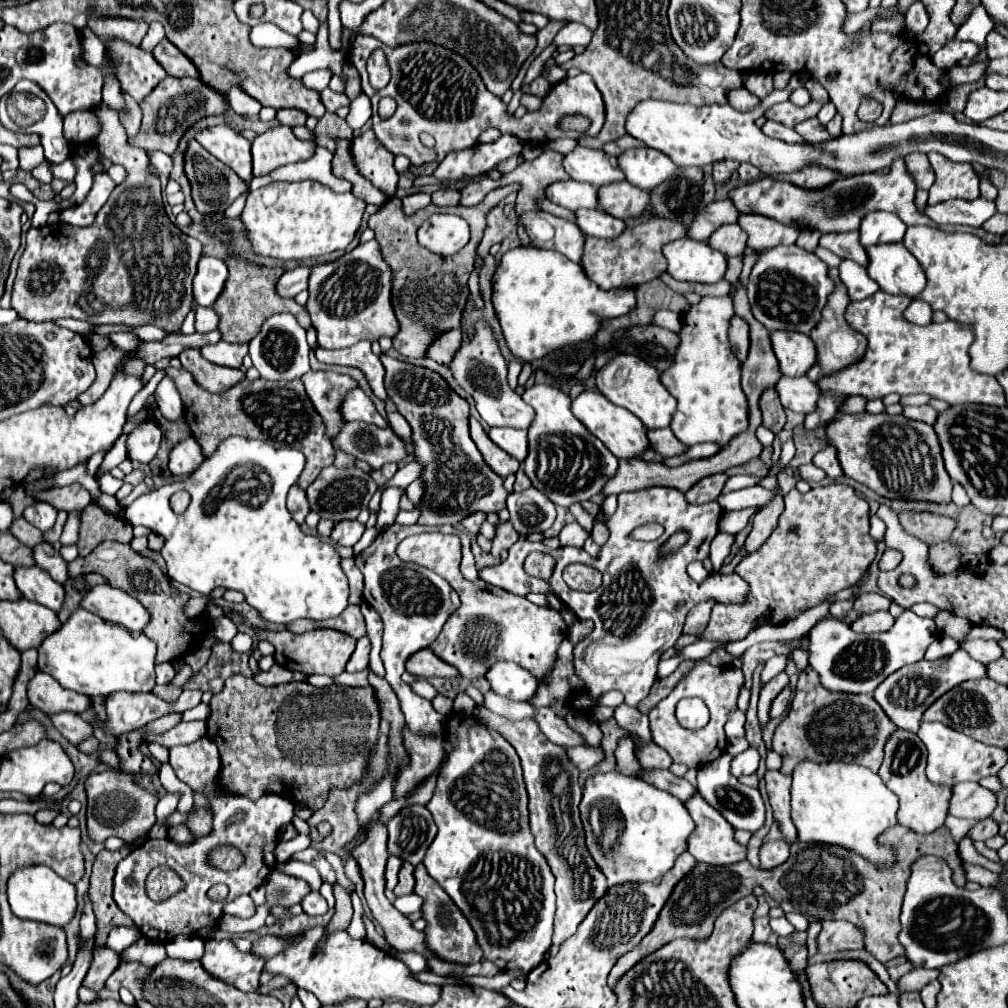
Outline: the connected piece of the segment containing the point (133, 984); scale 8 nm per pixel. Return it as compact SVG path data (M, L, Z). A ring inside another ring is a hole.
M121 963L113 975L107 979L107 989L109 991L119 991L121 987L127 987L133 997L139 1001L141 999L141 979L149 973L151 969L141 965L141 963Z

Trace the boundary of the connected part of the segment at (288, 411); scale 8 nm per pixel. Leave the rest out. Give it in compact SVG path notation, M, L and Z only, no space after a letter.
M167 367L169 377L175 379L175 385L181 393L183 405L185 405L185 421L193 431L193 437L197 443L201 441L201 451L205 457L209 457L217 445L231 437L241 435L247 439L261 439L267 433L283 433L285 443L299 449L307 463L299 476L297 485L305 491L319 475L319 471L335 461L335 451L331 447L331 441L325 435L325 423L313 403L309 401L301 379L293 381L265 381L265 379L243 379L227 393L209 393L207 389L201 389L191 373L187 369L173 369Z

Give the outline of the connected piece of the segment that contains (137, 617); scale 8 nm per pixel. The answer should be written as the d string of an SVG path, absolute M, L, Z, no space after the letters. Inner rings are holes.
M109 583L93 585L81 599L81 607L109 623L123 625L131 631L141 631L149 623L147 609L137 599L121 589L111 587Z

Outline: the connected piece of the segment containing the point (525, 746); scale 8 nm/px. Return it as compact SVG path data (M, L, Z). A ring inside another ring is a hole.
M475 707L473 715L489 719L487 723L497 729L517 751L523 763L523 777L529 793L529 825L535 837L535 847L547 859L553 875L555 875L555 895L557 895L557 911L555 911L555 929L553 929L553 945L561 945L569 935L577 931L577 925L585 919L589 909L595 905L599 897L605 895L605 875L597 869L591 853L585 847L583 825L579 819L579 801L581 801L581 785L579 785L579 769L569 761L567 751L555 743L551 743L539 729L537 721L531 717L509 721L505 717L495 717L483 707Z

